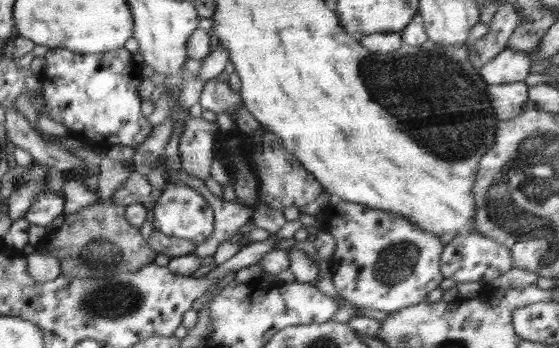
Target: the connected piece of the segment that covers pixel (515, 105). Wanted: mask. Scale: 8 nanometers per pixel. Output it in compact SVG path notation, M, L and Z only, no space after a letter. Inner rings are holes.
M524 80L489 85L488 95L491 99L491 106L496 120L511 120L520 115L529 101L529 87Z

